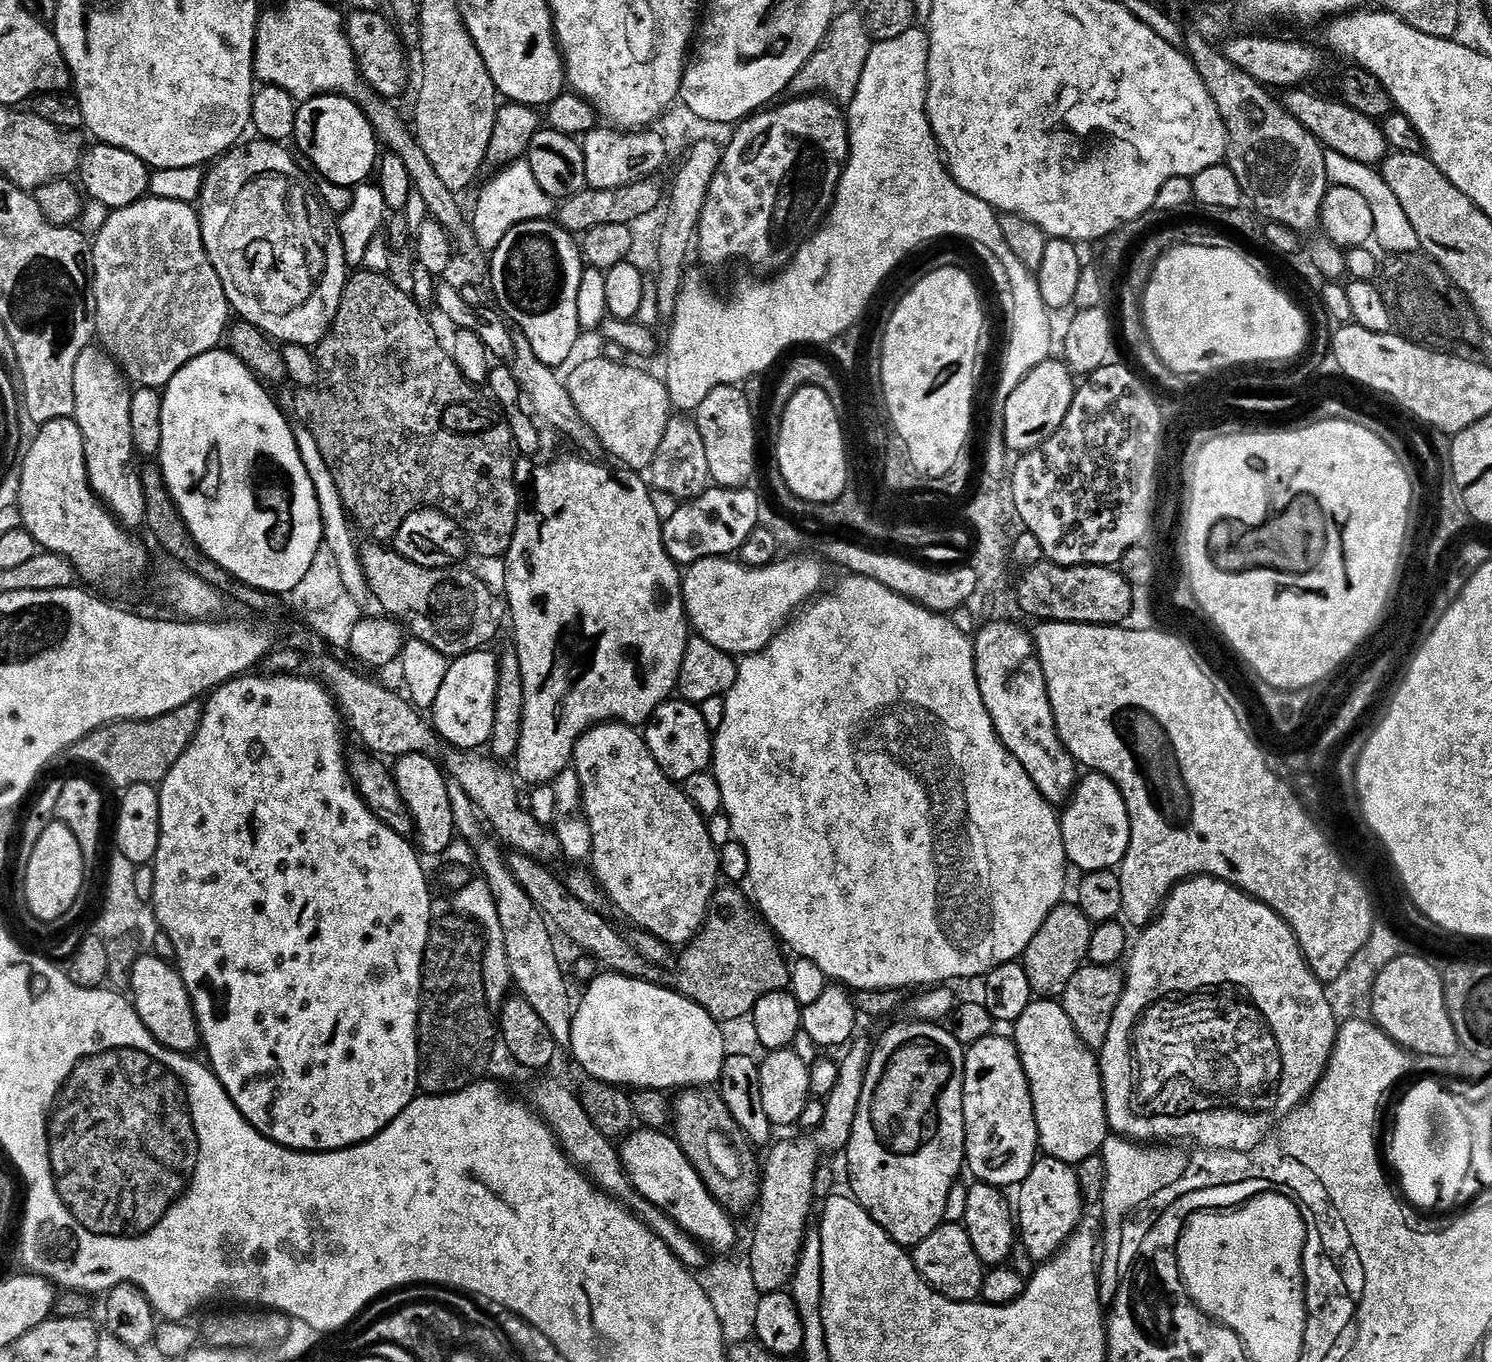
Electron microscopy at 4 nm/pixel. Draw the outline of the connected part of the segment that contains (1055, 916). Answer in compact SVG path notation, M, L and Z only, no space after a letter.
M1061 902L1048 915L1046 922L1030 942L1022 957L1026 978L1033 993L1056 994L1068 985L1072 975L1088 960L1088 946L1094 929L1093 921L1082 914L1082 910L1072 902Z

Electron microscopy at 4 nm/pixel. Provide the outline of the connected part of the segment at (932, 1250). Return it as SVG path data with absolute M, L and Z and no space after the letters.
M963 1223L941 1224L934 1230L934 1234L930 1234L930 1238L911 1249L910 1255L920 1275L935 1292L941 1292L951 1300L976 1302L981 1299L986 1265L978 1258Z

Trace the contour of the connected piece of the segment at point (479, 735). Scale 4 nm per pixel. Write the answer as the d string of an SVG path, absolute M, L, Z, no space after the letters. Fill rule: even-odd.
M488 650L466 652L448 665L448 673L430 709L435 733L445 745L456 750L480 750L491 738L494 726L498 660ZM432 715L432 716L431 716Z

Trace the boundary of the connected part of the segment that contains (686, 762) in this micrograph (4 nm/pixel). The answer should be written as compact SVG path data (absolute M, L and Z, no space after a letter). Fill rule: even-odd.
M669 698L652 711L642 728L642 735L654 762L664 771L671 780L685 782L691 776L707 769L712 762L713 733L708 732L708 724L699 712L695 703L687 699Z

